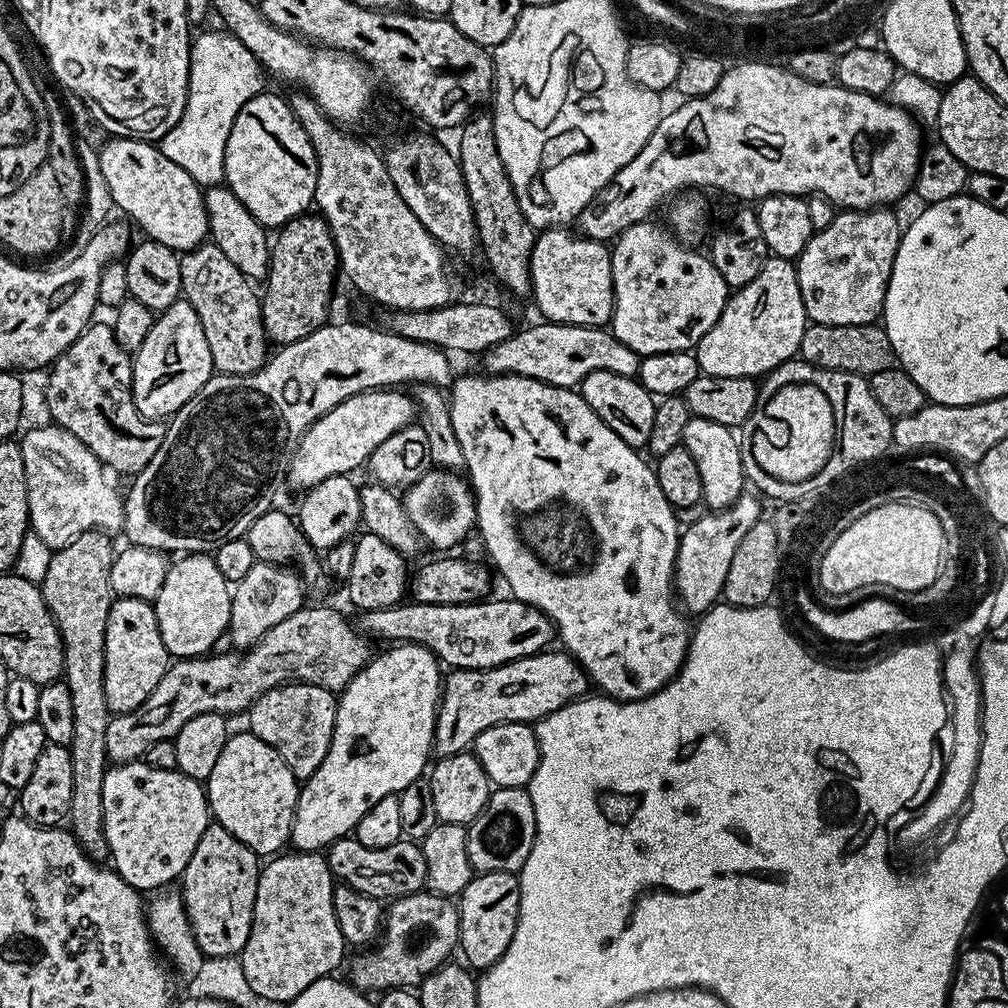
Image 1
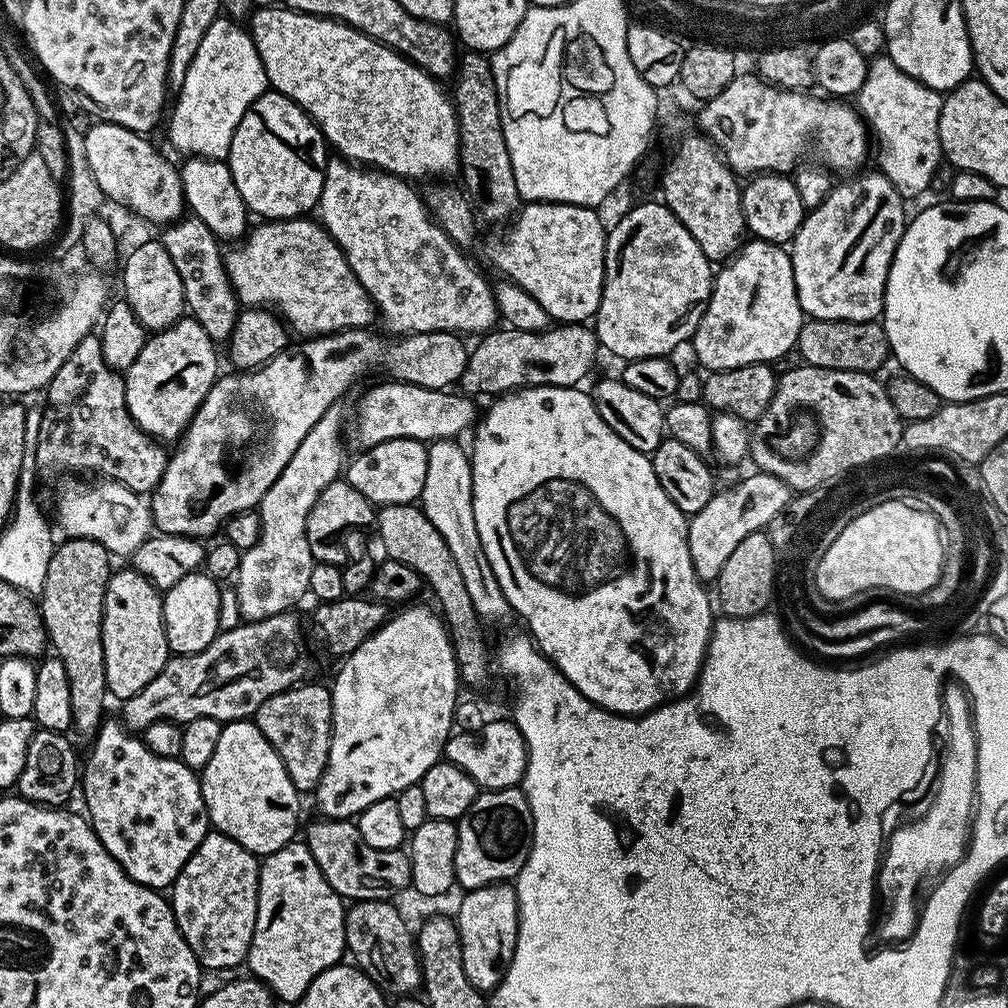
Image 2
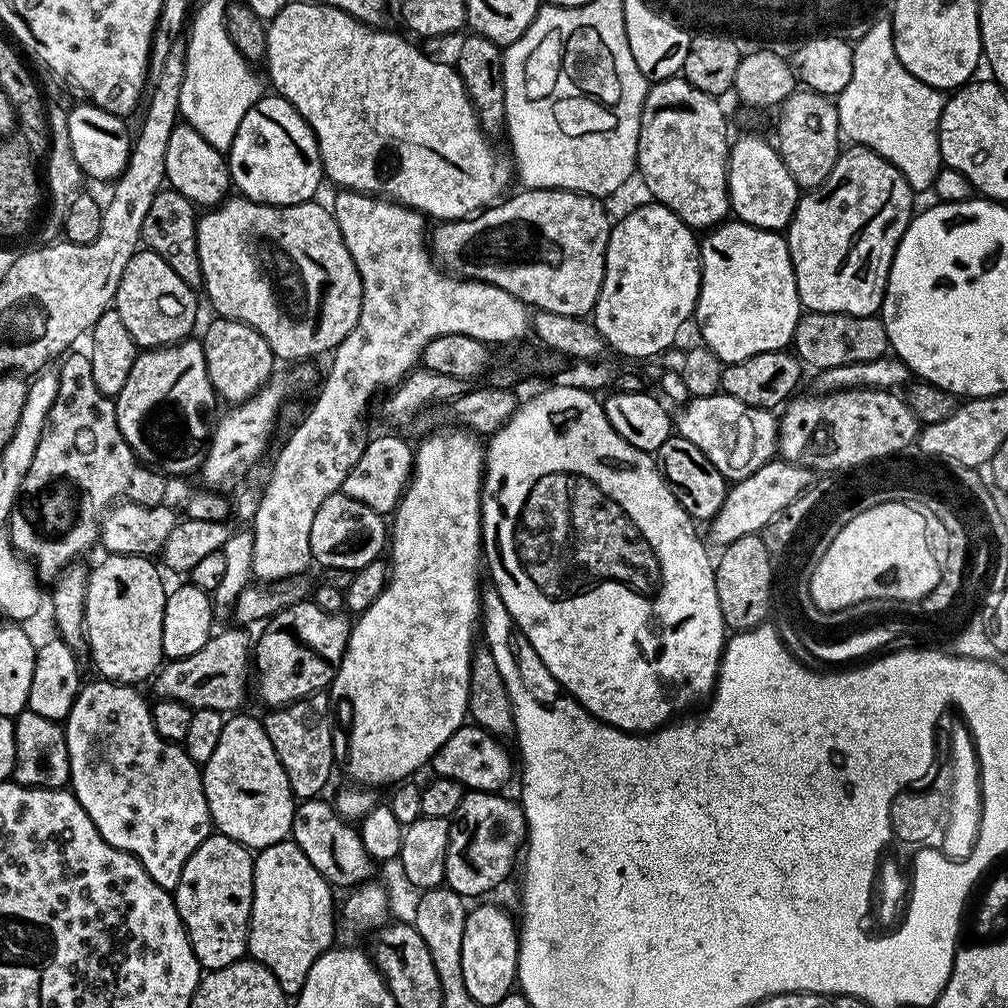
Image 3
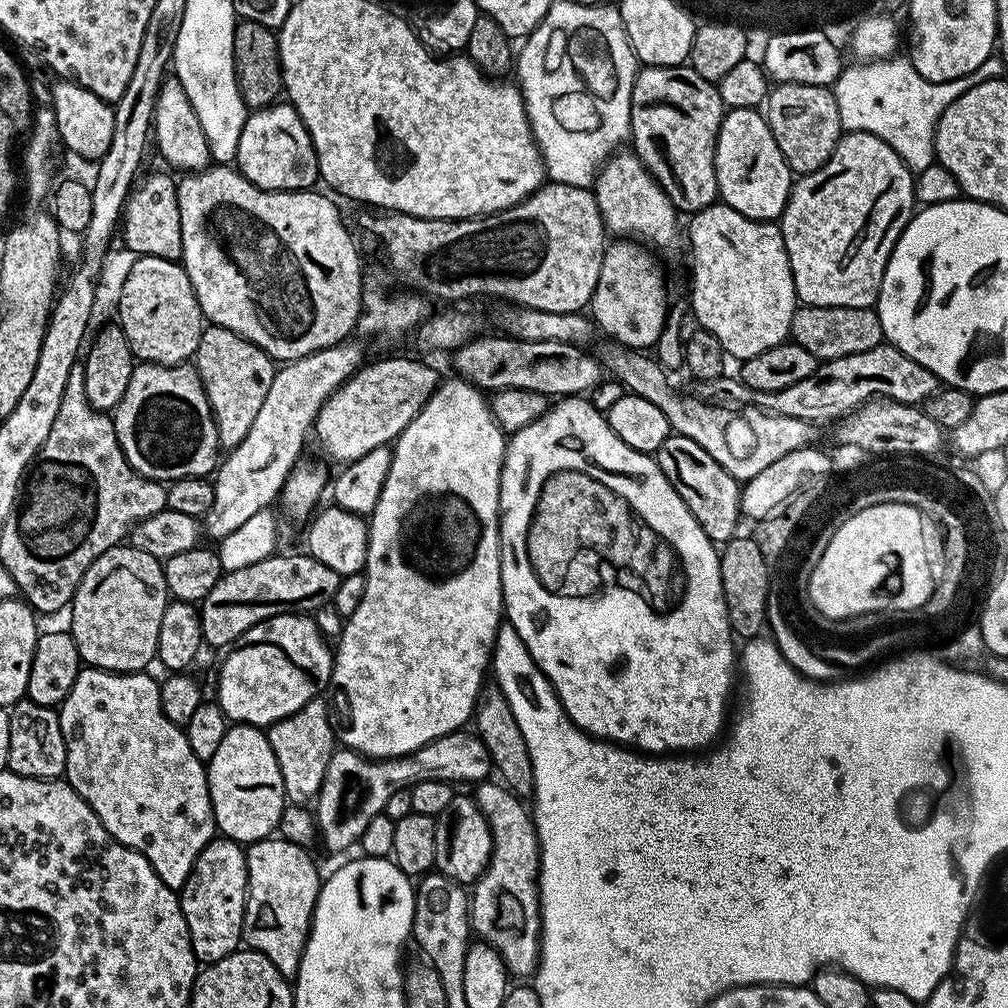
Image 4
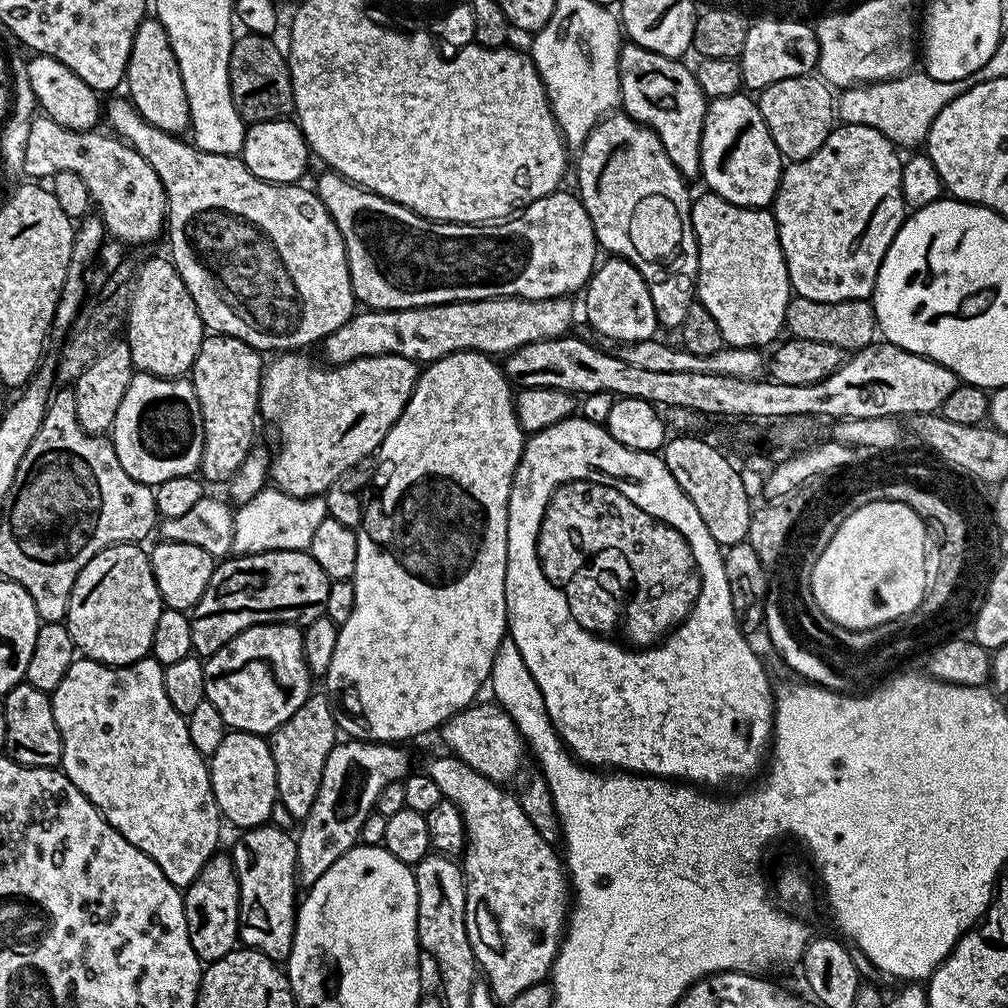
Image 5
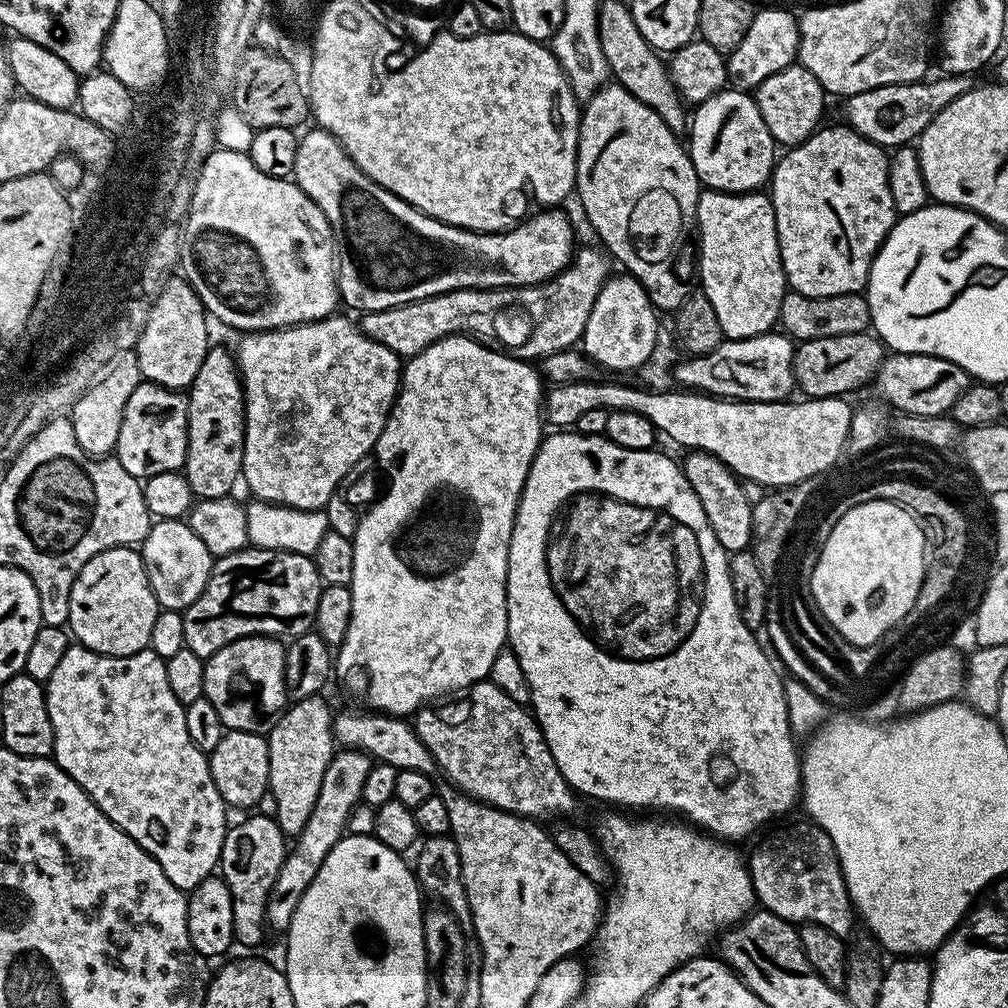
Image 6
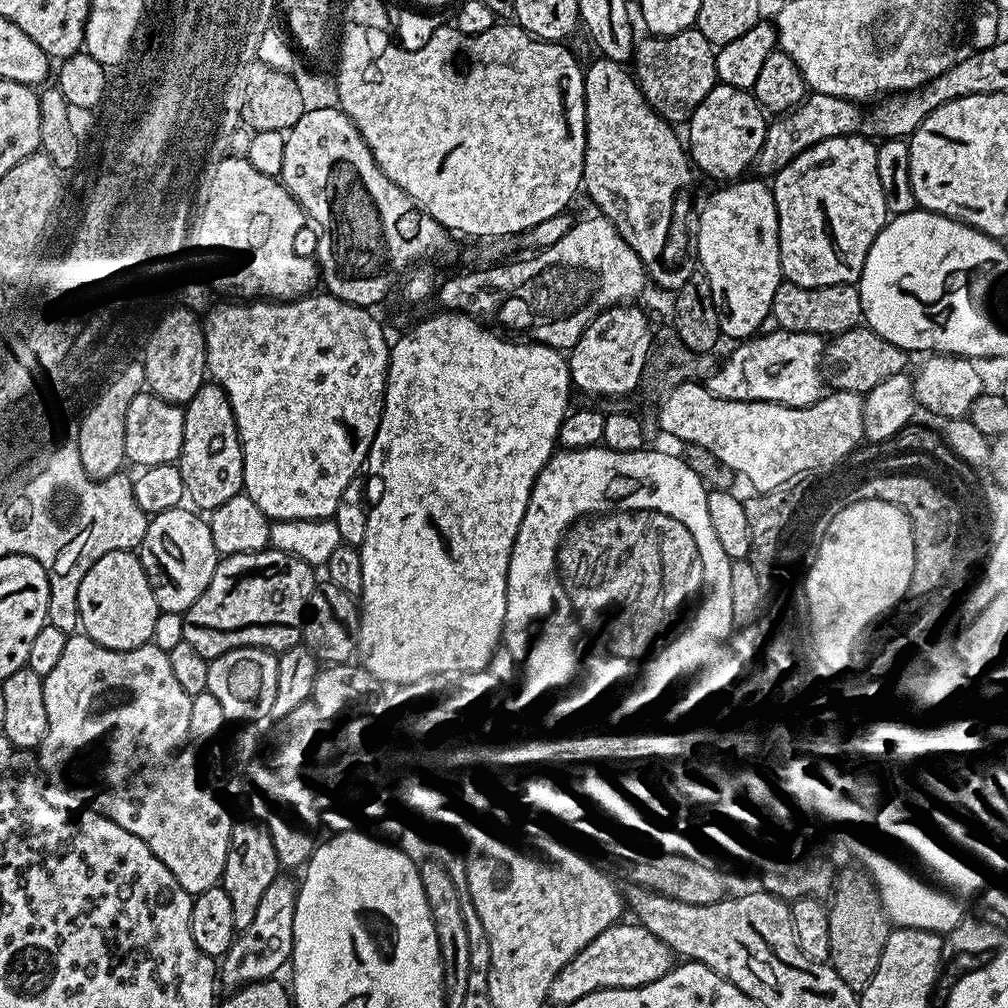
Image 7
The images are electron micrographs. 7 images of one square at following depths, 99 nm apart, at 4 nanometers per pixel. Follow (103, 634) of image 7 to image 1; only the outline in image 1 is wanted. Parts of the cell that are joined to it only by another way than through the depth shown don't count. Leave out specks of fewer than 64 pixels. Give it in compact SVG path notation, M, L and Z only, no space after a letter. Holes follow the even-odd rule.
M129 596L113 599L106 626L106 670L104 671L104 689L109 712L119 714L138 710L138 706L142 706L142 702L146 702L146 698L150 698L154 686L158 686L158 682L162 682L169 663L170 657L162 642L162 634L158 630L155 607L149 601Z

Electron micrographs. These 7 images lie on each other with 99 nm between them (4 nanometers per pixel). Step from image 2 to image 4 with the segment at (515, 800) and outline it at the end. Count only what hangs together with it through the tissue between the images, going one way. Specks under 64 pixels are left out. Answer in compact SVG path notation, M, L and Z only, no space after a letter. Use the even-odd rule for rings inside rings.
M453 795L450 806L436 817L435 871L461 886L475 885L488 865L488 853L492 850L492 838L488 835L488 823L482 810L471 795Z

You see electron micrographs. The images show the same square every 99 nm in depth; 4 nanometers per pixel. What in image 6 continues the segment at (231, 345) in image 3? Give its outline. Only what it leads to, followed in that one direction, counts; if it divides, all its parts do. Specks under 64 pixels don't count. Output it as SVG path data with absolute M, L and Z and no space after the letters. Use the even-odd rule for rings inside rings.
M209 347L198 378L194 378L188 401L188 449L184 459L183 474L190 482L193 497L201 500L222 498L229 495L236 480L241 479L244 470L244 384L236 366L235 355L224 348Z

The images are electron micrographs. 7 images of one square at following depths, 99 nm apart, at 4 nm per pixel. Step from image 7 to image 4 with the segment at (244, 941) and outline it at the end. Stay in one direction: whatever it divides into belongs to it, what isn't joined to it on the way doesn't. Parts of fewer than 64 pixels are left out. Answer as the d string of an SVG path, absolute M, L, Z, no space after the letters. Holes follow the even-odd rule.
M472 730L451 732L442 738L434 738L434 742L393 760L373 760L351 750L333 751L330 766L326 766L326 778L322 782L320 792L314 801L314 815L319 839L321 841L324 839L324 844L330 851L344 852L351 844L353 847L359 841L362 830L366 830L366 825L375 816L383 813L386 798L390 798L390 794L401 790L411 790L418 782L430 782L431 780L441 780L451 785L455 785L456 780L461 780L464 784L475 786L489 779L493 772L490 754L480 737Z

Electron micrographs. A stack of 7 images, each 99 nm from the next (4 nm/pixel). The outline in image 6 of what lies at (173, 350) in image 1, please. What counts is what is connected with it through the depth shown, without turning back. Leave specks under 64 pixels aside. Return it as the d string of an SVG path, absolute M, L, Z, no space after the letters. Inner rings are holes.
M141 382L138 390L130 394L130 402L126 402L126 410L122 414L122 430L118 430L114 453L115 460L126 474L143 482L154 474L183 469L188 449L188 401L189 397L183 391L147 382Z

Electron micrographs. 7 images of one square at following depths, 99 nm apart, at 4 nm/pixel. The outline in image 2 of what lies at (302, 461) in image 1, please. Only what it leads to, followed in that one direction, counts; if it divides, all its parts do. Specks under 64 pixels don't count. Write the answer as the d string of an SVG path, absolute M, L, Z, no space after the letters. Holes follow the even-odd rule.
M387 382L388 384L376 384L360 400L356 408L356 440L361 449L373 448L382 442L390 442L394 438L410 438L411 440L450 440L459 437L459 432L464 432L473 427L478 420L476 412L477 402L471 395L457 394L452 390L439 388L423 388L417 384L405 384L403 382Z

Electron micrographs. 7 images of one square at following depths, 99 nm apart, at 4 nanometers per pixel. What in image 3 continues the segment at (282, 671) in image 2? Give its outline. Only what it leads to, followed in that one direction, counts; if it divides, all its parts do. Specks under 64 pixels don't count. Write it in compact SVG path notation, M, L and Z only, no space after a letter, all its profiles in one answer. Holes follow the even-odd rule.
M232 626L229 632L217 631L208 637L206 646L202 646L202 650L198 650L198 654L190 654L181 660L168 660L157 671L154 677L154 685L156 684L156 696L166 700L180 700L190 709L209 708L210 710L218 710L225 714L235 713L244 704L244 695L250 692L250 680L248 684L248 672L250 676L250 657L254 652L253 637L248 637L243 627Z

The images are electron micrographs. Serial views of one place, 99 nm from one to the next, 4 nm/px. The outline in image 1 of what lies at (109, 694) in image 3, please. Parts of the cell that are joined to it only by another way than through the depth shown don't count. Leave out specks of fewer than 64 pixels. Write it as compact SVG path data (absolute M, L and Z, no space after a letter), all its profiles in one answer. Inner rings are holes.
M143 762L118 764L104 773L102 814L114 870L137 890L160 888L175 876L183 877L190 854L210 823L208 794L201 781L176 768L155 768Z

